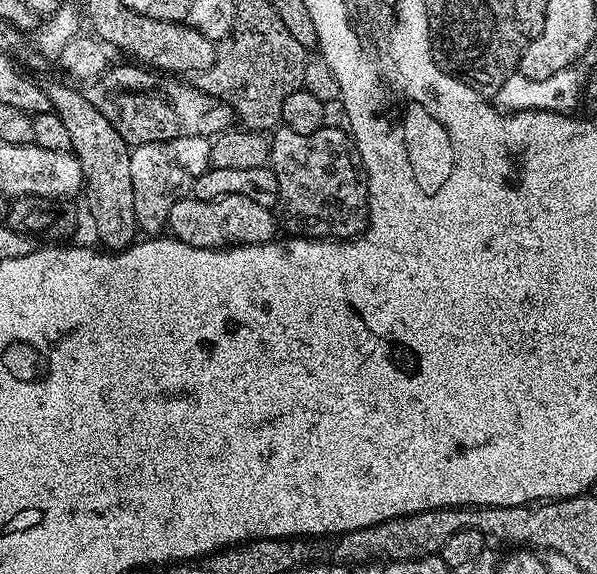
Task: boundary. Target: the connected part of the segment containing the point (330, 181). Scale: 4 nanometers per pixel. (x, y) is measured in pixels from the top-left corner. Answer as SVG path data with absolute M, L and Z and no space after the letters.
M326 125L315 133L295 133L278 126L271 135L268 166L279 181L279 223L290 236L356 239L368 227L369 180L348 130Z

